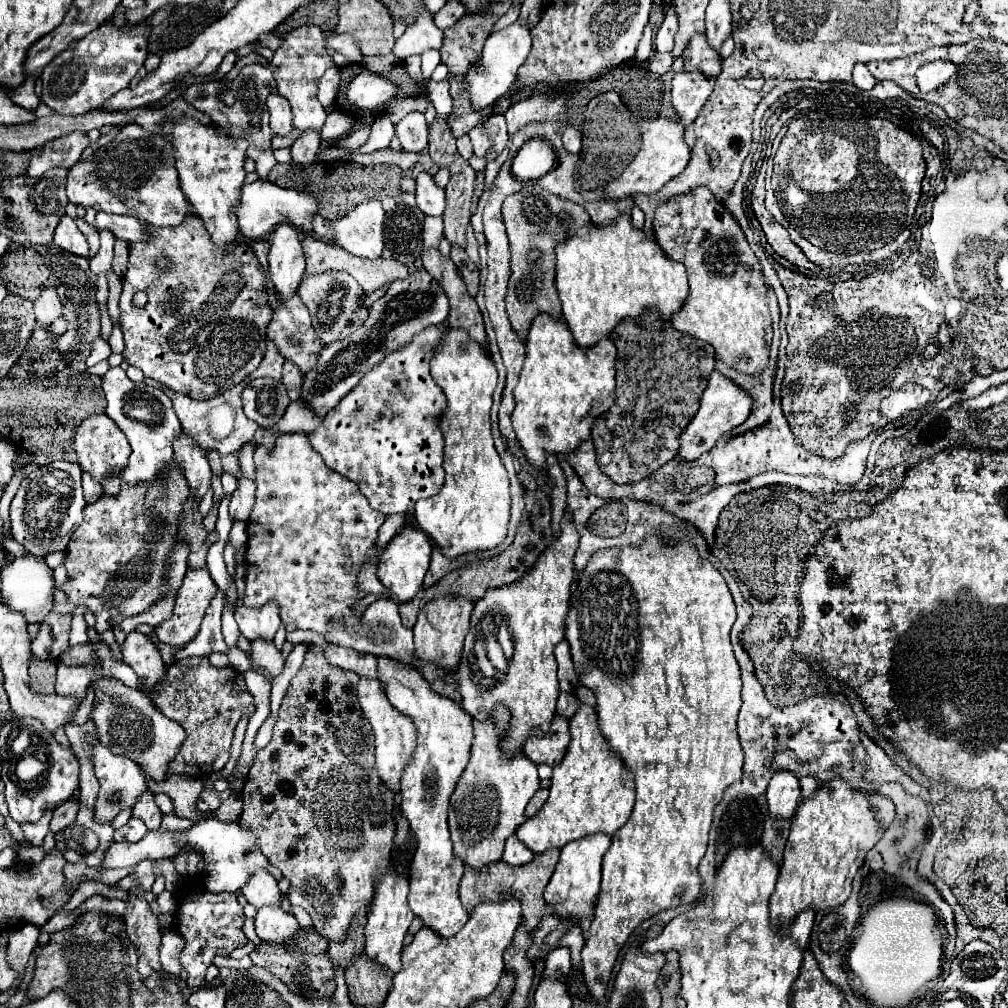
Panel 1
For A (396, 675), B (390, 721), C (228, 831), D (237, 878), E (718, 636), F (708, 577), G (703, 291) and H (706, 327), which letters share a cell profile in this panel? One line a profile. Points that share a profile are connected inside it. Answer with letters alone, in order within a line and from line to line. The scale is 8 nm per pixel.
A
B
C D
E F
G H

